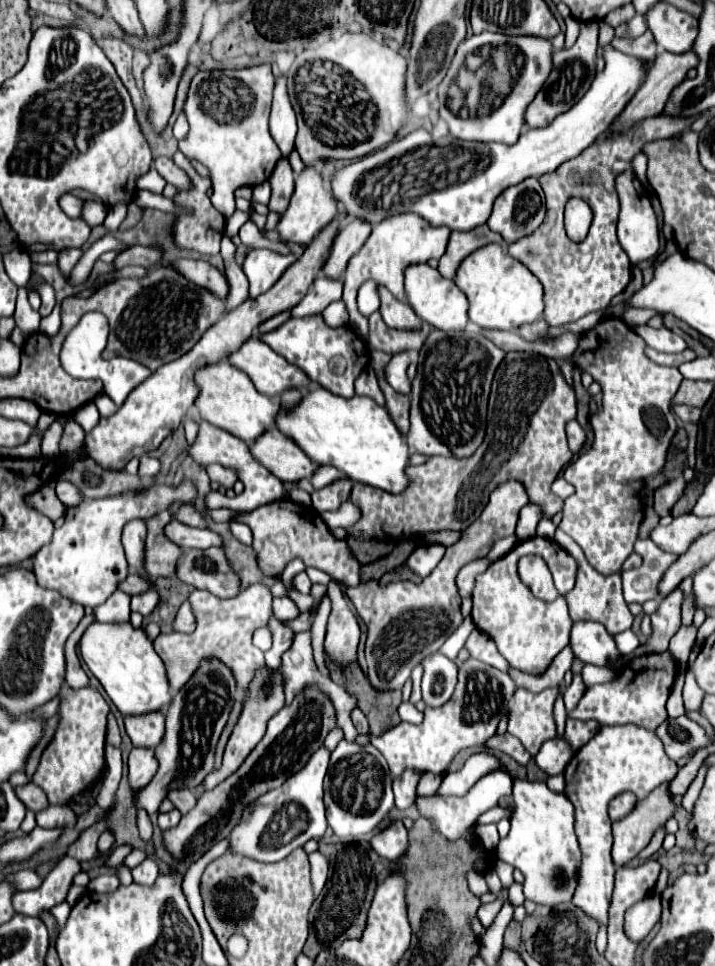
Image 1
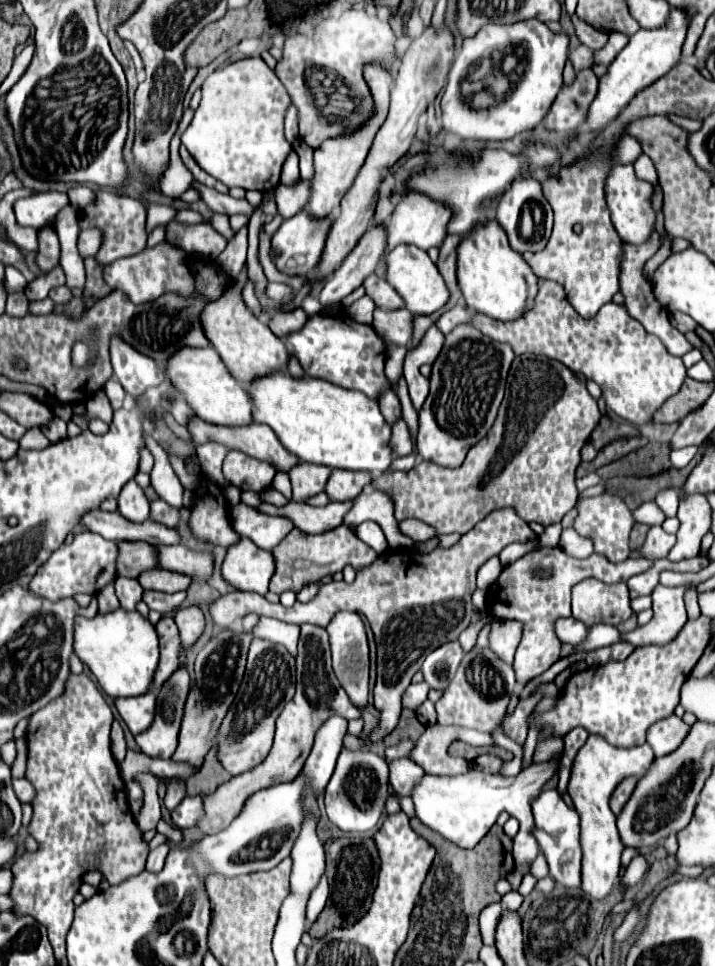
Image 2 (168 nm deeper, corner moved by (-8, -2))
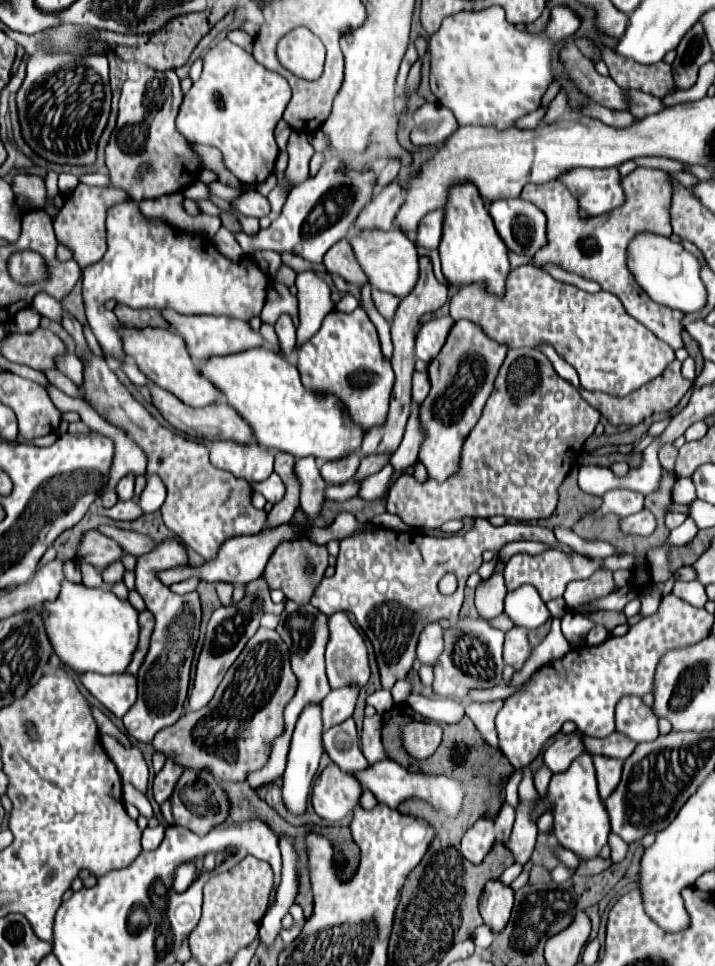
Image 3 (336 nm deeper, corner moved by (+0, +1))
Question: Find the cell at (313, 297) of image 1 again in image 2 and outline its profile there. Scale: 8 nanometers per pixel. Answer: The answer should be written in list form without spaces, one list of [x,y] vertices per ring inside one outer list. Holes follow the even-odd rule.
[[[370,223],[366,233],[360,237],[360,243],[356,243],[356,247],[344,259],[344,263],[328,277],[324,289],[318,295],[320,303],[340,303],[348,293],[360,287],[362,281],[374,271],[374,267],[382,259],[384,243],[384,223],[380,227],[376,227],[376,223]]]

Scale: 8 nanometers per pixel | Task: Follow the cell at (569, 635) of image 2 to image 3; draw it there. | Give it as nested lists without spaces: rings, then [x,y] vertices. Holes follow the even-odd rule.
[[[530,584],[518,588],[516,592],[506,594],[504,612],[512,618],[516,626],[524,626],[530,630],[540,628],[552,618],[550,610],[546,608],[546,604],[540,600],[538,592]]]

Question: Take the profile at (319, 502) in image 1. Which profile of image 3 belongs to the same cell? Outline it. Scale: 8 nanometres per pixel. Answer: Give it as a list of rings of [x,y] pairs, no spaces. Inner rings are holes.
[[[350,456],[348,460],[338,460],[336,464],[322,464],[320,474],[326,484],[346,484],[354,482],[354,476],[360,466],[360,456]]]

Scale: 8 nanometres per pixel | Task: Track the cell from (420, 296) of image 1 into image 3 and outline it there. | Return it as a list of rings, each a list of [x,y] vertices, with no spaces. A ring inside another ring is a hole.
[[[358,232],[352,240],[352,248],[356,252],[356,258],[360,260],[360,266],[364,268],[364,272],[368,272],[372,286],[382,292],[390,292],[398,298],[404,298],[414,290],[420,278],[418,252],[416,246],[402,232]]]

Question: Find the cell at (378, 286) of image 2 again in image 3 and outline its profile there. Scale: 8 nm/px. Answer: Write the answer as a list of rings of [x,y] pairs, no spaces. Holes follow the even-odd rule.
[[[346,238],[338,240],[324,256],[324,266],[328,272],[342,276],[346,282],[356,284],[356,286],[364,286],[370,284],[368,276],[364,274],[364,270],[360,268],[354,250],[350,246],[350,242]]]

